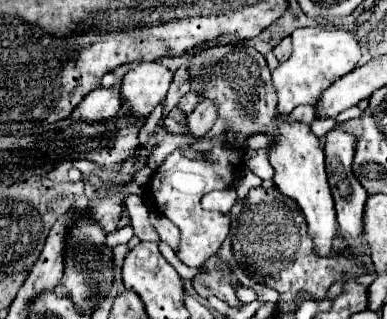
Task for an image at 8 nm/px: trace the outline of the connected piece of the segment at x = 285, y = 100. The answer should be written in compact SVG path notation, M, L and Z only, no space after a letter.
M334 24L306 26L292 32L292 56L272 70L272 84L278 94L276 112L288 116L300 104L318 104L320 94L340 76L356 68L360 60L360 44L354 36Z

